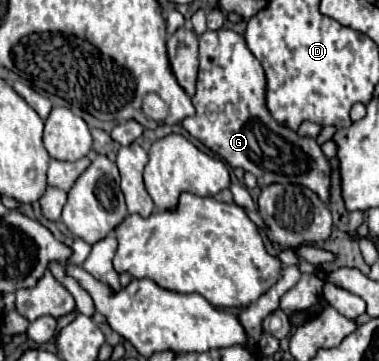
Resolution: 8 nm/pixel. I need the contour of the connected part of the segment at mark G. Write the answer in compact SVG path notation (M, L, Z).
M207 30L199 36L199 80L197 94L193 96L195 116L189 116L181 122L181 126L207 148L211 148L221 160L225 160L231 168L243 168L251 172L259 186L269 186L273 182L281 184L301 184L313 190L321 200L327 202L329 196L329 162L321 152L321 146L313 138L301 138L297 132L279 126L265 106L265 72L253 52L247 48L241 34L235 30Z

